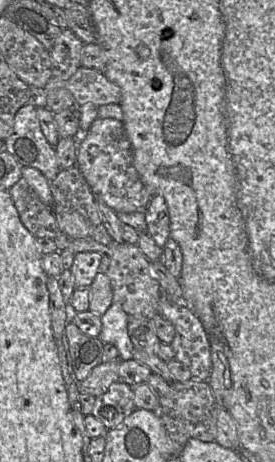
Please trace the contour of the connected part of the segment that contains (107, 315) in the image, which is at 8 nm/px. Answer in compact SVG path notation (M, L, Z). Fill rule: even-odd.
M112 302L101 316L101 332L97 336L102 344L114 345L122 360L132 360L134 347L128 335L128 315L121 306Z

